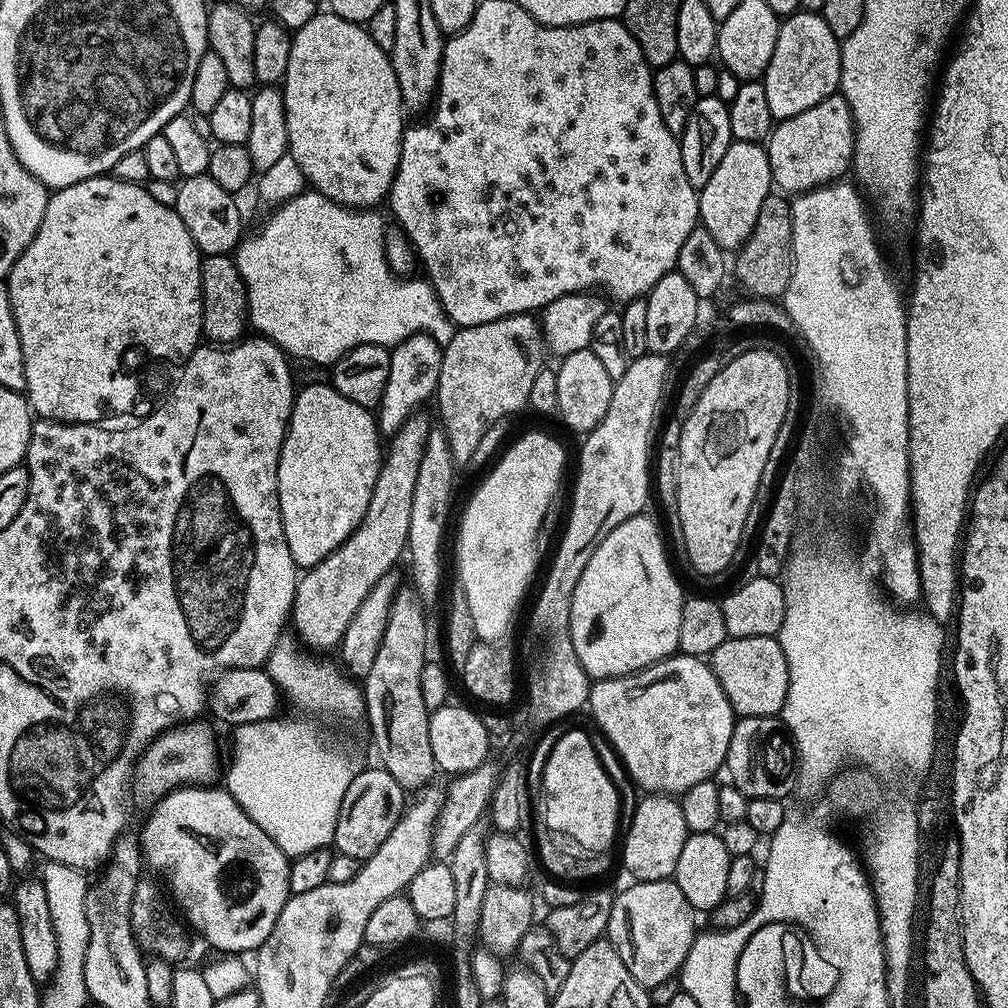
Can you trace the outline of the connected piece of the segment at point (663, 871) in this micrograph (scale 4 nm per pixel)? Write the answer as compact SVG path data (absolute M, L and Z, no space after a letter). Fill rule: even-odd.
M648 794L636 804L628 833L623 833L624 868L632 875L633 881L666 880L675 877L678 857L682 846L690 835L686 820L682 818L679 799L668 794Z

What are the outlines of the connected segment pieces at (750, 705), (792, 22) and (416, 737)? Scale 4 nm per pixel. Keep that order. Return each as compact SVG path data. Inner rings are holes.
M776 636L726 639L712 652L710 667L737 717L783 713L788 693L788 667Z
M797 10L781 23L778 42L774 42L774 54L762 77L773 121L794 118L794 114L802 114L802 110L818 106L822 98L837 95L840 45L841 41L830 34L830 26L826 26L823 16L817 13Z
M401 590L397 592L396 601L393 604L392 613L389 616L389 625L386 626L384 637L375 652L372 662L367 665L366 671L368 671L368 677L365 678L364 682L362 681L363 698L366 707L366 721L368 720L369 726L372 727L372 740L376 743L377 754L380 755L379 763L394 778L394 782L398 782L409 793L426 787L427 784L431 782L432 775L437 775L438 772L436 763L434 762L434 750L430 750L430 726L428 725L430 711L426 708L426 703L422 700L422 672L426 663L426 656L424 656L424 638L428 632L424 626L424 616L420 608L422 609L422 606L418 601L415 591Z

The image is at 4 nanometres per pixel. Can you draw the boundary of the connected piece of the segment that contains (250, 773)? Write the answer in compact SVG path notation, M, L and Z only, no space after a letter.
M267 719L235 725L234 732L236 749L228 768L226 791L238 802L241 810L290 858L329 847L335 841L342 798L346 798L350 786L348 776L354 776L348 772L352 764L344 764L344 756L336 760L336 752L332 752L332 748L316 736L316 728L308 728L308 724L271 724Z

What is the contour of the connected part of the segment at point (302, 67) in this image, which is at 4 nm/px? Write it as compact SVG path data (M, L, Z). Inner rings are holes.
M330 10L321 11L306 26L295 29L292 38L292 49L290 50L290 62L286 66L286 74L282 81L282 91L284 94L284 105L286 106L286 130L288 131L288 151L298 162L302 170L305 181L315 191L322 193L326 198L333 200L334 203L343 205L351 210L368 210L380 199L387 197L392 190L392 183L396 177L396 167L400 165L400 146L404 139L406 125L404 116L406 109L400 103L400 91L398 90L398 78L394 74L394 66L389 53L384 52L370 38L367 27L363 24L355 24L346 18L338 18Z

